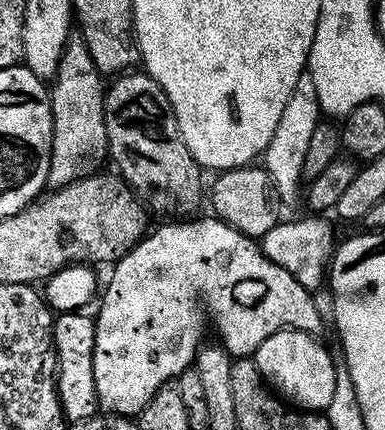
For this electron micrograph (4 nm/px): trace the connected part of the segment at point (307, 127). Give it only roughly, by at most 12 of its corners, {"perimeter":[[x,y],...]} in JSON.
{"perimeter":[[306,74],[286,98],[262,167],[285,205],[301,195],[306,149],[321,123]]}

